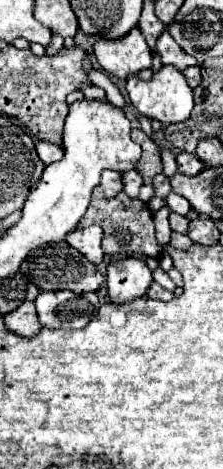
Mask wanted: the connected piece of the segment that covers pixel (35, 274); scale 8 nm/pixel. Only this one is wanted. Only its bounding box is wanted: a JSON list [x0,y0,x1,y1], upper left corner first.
[21,241,105,295]

